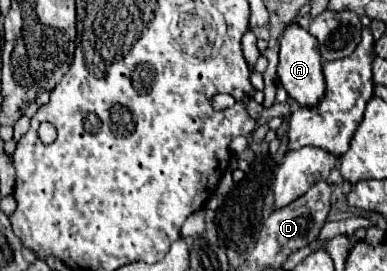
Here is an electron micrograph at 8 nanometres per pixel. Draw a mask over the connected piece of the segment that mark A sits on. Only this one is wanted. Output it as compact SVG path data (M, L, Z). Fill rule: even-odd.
M291 22L285 26L279 42L279 66L277 76L287 94L299 104L317 104L319 96L323 96L323 70L321 70L321 54L315 36L303 30L299 24Z

